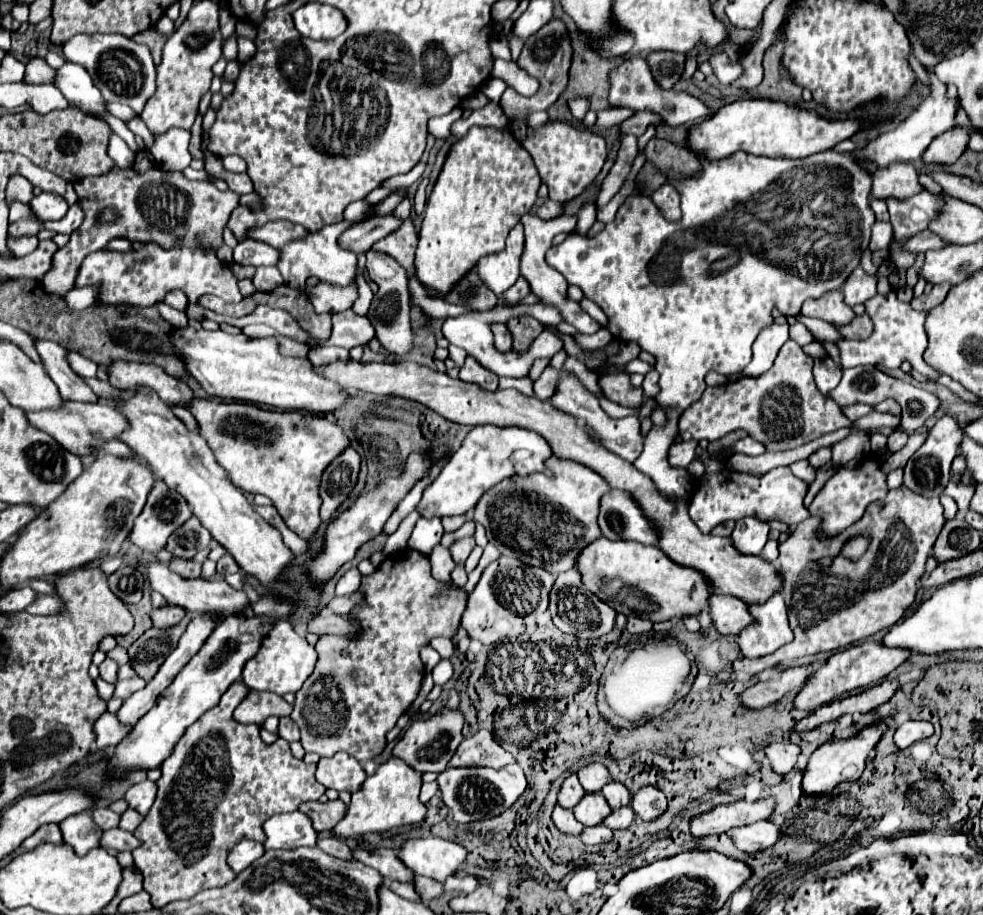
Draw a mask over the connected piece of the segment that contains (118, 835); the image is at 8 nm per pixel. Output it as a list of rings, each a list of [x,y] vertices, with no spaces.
[[[114,828],[114,830],[106,830],[102,836],[102,848],[116,848],[116,850],[134,850],[134,846],[138,846],[140,840],[122,828]]]

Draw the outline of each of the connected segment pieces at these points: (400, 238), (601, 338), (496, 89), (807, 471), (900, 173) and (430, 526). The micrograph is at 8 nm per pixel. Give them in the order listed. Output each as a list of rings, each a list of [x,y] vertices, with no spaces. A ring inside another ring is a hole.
[[[406,218],[402,226],[394,232],[390,232],[386,238],[378,240],[372,250],[376,252],[386,252],[390,254],[400,266],[414,270],[414,252],[418,246],[418,230],[412,222],[412,218]]]
[[[601,327],[592,335],[578,334],[574,337],[578,345],[588,349],[604,348],[612,339],[613,335],[607,328]]]
[[[490,78],[490,82],[486,86],[482,86],[482,92],[492,100],[492,102],[498,102],[500,96],[502,96],[502,90],[506,90],[506,84],[498,78]]]
[[[798,460],[798,462],[790,464],[788,468],[792,470],[792,474],[794,474],[794,476],[798,476],[798,478],[802,478],[802,480],[806,480],[806,482],[812,482],[812,480],[814,480],[816,470],[808,464],[808,460]]]
[[[896,162],[894,166],[888,166],[886,170],[878,170],[874,164],[864,164],[872,178],[872,196],[874,198],[910,198],[914,194],[920,194],[924,188],[918,182],[918,174],[916,174],[916,166],[914,164],[900,164]]]
[[[440,516],[420,518],[414,526],[414,532],[412,532],[410,540],[408,540],[408,546],[416,548],[424,554],[430,554],[430,550],[440,544],[442,536],[444,536],[444,526],[442,526]]]

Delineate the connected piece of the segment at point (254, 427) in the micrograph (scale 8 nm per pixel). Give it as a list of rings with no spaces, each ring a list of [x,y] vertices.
[[[194,400],[190,412],[200,424],[216,462],[240,490],[264,494],[272,500],[286,526],[304,540],[312,540],[320,528],[320,478],[328,464],[350,446],[344,430],[320,416],[300,416],[286,410],[268,410],[246,402]]]

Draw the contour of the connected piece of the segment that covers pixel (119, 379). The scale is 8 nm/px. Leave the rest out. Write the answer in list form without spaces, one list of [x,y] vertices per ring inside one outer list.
[[[114,362],[114,366],[106,366],[106,368],[110,370],[110,384],[116,386],[116,388],[122,388],[124,392],[134,394],[134,390],[138,390],[138,388],[150,388],[170,408],[172,406],[184,406],[186,408],[194,400],[194,392],[188,388],[188,384],[182,382],[182,380],[172,378],[160,366],[154,366],[154,364],[136,364],[136,362]]]

